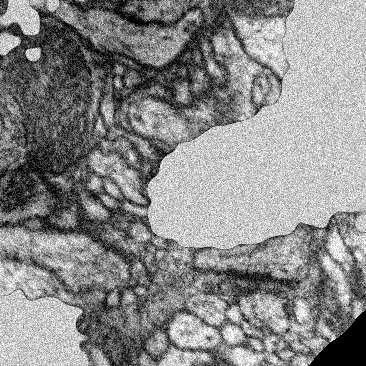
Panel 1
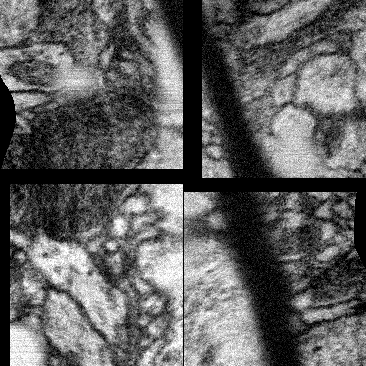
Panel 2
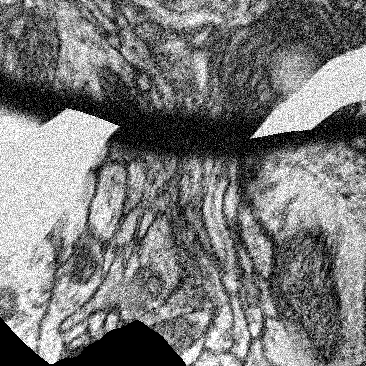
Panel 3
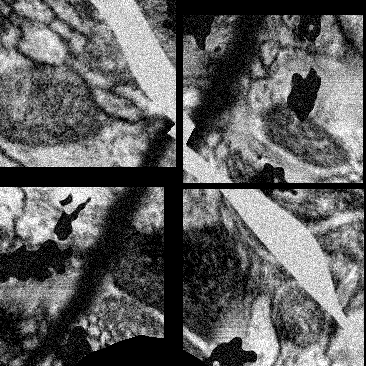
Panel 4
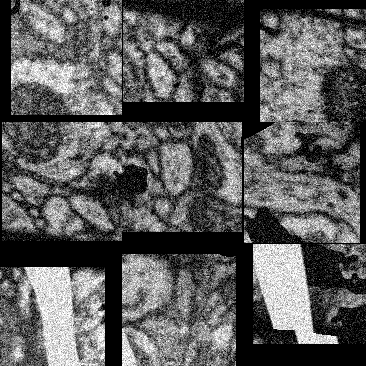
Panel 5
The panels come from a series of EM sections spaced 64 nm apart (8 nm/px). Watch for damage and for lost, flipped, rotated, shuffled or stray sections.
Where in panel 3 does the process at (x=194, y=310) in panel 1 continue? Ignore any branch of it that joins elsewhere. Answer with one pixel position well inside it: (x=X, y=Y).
(x=136, y=188)

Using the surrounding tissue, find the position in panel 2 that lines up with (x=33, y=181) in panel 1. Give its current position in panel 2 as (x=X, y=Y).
(x=130, y=85)

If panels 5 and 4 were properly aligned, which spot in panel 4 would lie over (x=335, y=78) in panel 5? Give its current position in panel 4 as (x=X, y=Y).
(x=91, y=137)

